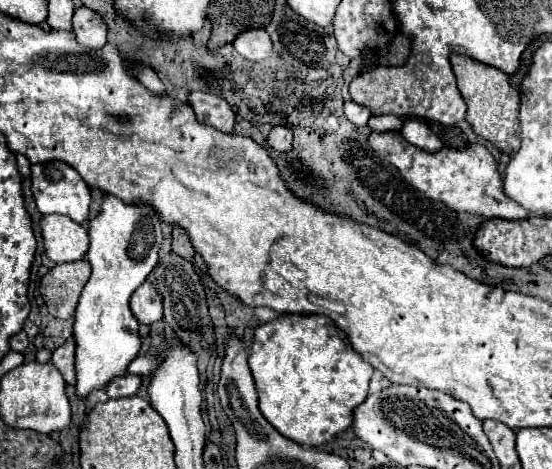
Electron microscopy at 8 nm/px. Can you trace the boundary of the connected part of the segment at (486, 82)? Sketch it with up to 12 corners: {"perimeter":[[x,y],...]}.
{"perimeter":[[452,55],[466,121],[502,153],[520,149],[508,75]]}

